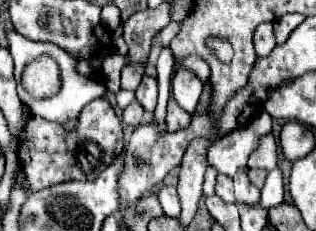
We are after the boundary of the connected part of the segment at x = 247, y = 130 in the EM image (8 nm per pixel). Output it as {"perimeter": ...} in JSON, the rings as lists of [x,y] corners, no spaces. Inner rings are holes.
{"perimeter":[[[261,109],[259,115],[255,115],[255,119],[251,119],[251,123],[243,127],[243,131],[239,131],[239,135],[231,135],[231,139],[219,139],[219,143],[213,143],[207,149],[205,159],[209,167],[213,167],[217,173],[233,177],[239,167],[247,165],[247,157],[257,147],[259,137],[269,131],[271,117]]]}

